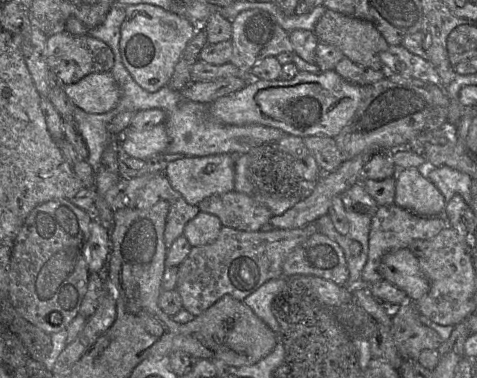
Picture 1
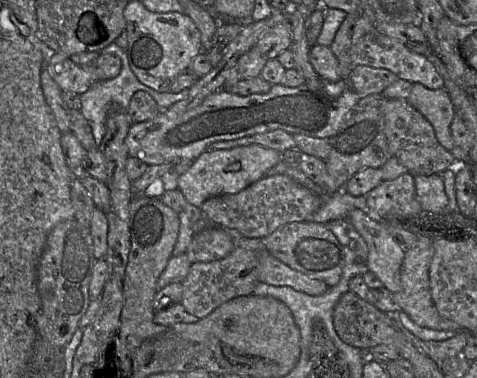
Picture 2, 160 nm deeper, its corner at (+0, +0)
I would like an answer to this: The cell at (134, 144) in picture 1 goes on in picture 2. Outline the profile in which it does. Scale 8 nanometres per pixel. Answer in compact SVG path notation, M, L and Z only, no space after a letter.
M305 83L298 87L276 84L265 94L248 96L222 89L186 112L161 111L152 120L132 123L125 144L131 157L150 166L193 161L214 142L236 140L273 130L329 139L337 134L346 115L360 98L351 88L346 88L336 98L330 98L323 91L311 91Z

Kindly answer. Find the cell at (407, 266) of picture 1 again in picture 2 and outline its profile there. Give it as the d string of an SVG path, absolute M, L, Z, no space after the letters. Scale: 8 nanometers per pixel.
M354 209L346 217L364 238L368 247L367 269L392 293L400 290L400 269L405 250L391 236L383 223L367 210Z

